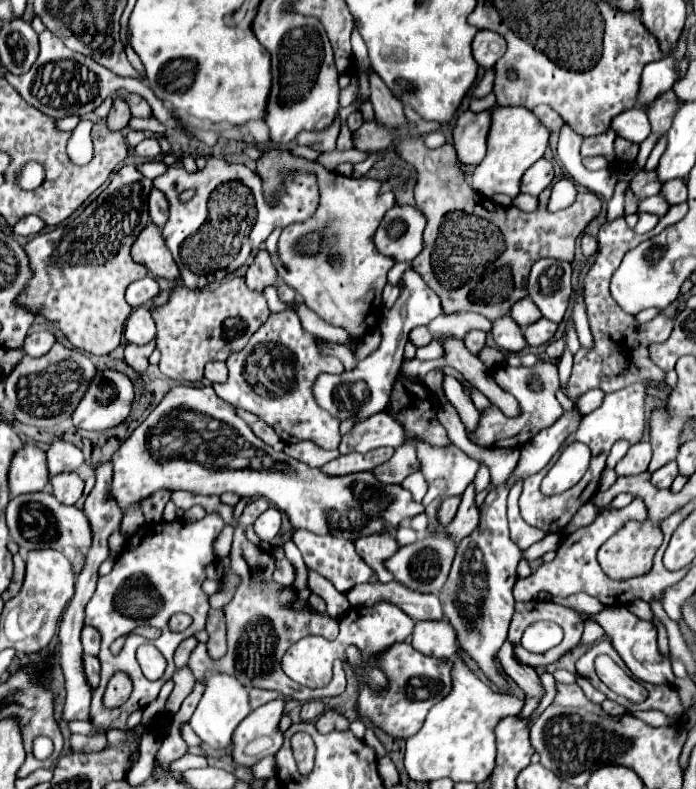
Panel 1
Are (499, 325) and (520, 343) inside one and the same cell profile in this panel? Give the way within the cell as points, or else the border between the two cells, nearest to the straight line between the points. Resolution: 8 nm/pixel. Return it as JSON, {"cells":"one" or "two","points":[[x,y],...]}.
{"cells":"one","points":[[511,332]]}

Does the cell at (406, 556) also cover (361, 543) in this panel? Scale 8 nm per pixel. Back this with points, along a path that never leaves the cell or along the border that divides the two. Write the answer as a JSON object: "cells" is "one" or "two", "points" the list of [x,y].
{"cells":"two","points":[[393,579],[393,576],[386,570],[386,567],[383,565],[383,563],[384,560],[391,558],[398,551],[399,546]]}

